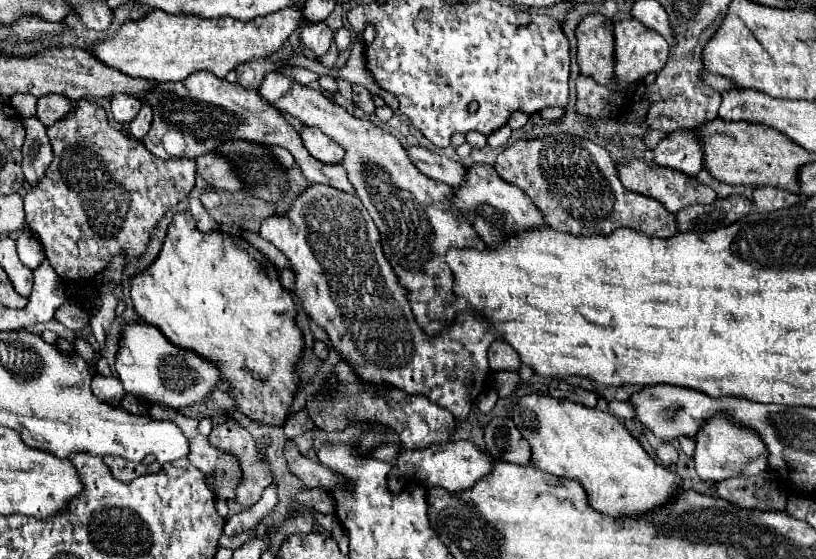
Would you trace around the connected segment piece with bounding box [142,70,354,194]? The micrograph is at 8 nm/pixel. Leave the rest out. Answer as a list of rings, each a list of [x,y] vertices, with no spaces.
[[[202,70],[202,72],[194,72],[192,76],[188,76],[182,82],[158,82],[150,90],[146,104],[154,110],[154,120],[152,120],[152,128],[150,128],[148,136],[142,142],[148,144],[150,152],[154,152],[156,156],[160,156],[164,160],[168,158],[168,152],[164,150],[162,144],[154,144],[154,142],[160,142],[160,138],[170,128],[176,128],[184,134],[184,140],[186,140],[184,156],[186,158],[196,158],[200,154],[212,152],[212,150],[216,150],[216,146],[220,146],[220,142],[226,142],[232,138],[244,138],[248,142],[274,144],[274,146],[282,146],[282,148],[290,150],[294,160],[298,162],[302,174],[310,182],[326,184],[326,186],[338,188],[342,192],[354,194],[354,188],[346,178],[346,170],[340,164],[326,166],[326,164],[318,162],[316,158],[312,158],[308,154],[308,150],[304,148],[298,132],[290,124],[286,124],[280,110],[276,110],[274,106],[268,106],[268,102],[264,102],[264,98],[260,98],[258,90],[248,90],[240,84],[230,84],[228,80],[216,78],[212,72]]]

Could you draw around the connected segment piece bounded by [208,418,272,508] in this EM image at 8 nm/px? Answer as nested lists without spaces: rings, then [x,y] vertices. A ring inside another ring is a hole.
[[[228,418],[226,422],[222,422],[222,424],[218,424],[218,426],[212,428],[212,434],[208,436],[208,442],[210,442],[212,448],[218,448],[218,450],[222,450],[222,452],[228,452],[230,456],[236,456],[236,460],[238,460],[238,464],[240,464],[242,476],[240,476],[240,482],[238,482],[238,486],[236,486],[234,502],[240,504],[240,506],[244,506],[244,508],[254,506],[254,504],[260,500],[264,488],[272,484],[272,472],[270,472],[268,458],[260,452],[258,444],[254,442],[254,436],[252,436],[244,426],[240,426],[234,418]]]

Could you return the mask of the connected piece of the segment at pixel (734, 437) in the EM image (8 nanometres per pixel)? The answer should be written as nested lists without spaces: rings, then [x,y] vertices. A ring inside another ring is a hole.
[[[726,416],[712,418],[710,422],[706,422],[706,426],[702,426],[702,430],[696,436],[694,462],[696,462],[696,472],[704,482],[716,484],[724,478],[736,476],[736,474],[756,476],[756,474],[768,470],[766,458],[768,458],[768,452],[766,452],[766,446],[762,444],[762,440],[752,430],[732,424]]]

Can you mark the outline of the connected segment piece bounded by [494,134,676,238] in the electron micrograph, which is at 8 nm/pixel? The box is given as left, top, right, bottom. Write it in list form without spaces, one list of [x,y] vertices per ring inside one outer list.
[[[552,134],[534,140],[516,140],[494,164],[498,176],[518,186],[542,212],[546,226],[570,234],[610,234],[616,228],[632,228],[656,238],[676,234],[676,218],[660,202],[630,192],[618,178],[610,152],[592,140]]]

